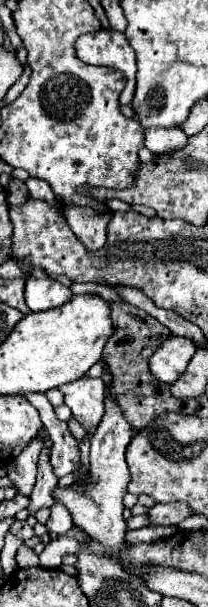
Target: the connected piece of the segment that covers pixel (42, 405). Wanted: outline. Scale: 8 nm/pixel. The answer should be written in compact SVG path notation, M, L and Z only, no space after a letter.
M28 392L24 394L26 400L30 400L30 404L40 412L42 424L46 426L54 446L52 446L52 466L56 476L66 476L70 472L74 472L80 466L80 450L76 444L76 438L72 436L70 428L66 422L60 422L54 414L52 404L48 402L46 394L40 392Z

